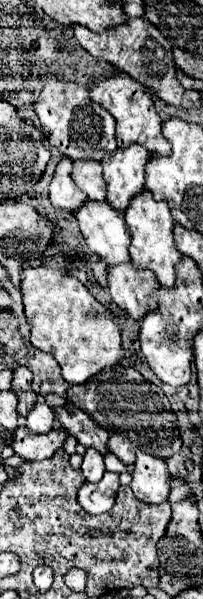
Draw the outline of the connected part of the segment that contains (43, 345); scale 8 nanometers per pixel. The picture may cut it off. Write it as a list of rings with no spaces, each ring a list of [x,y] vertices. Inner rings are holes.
[[[25,268],[21,272],[21,292],[25,316],[31,324],[31,342],[39,350],[55,356],[67,382],[83,384],[91,376],[103,370],[113,370],[121,364],[127,350],[123,348],[121,330],[115,322],[115,314],[109,310],[95,312],[89,306],[89,302],[93,302],[95,298],[89,294],[85,284],[67,274],[65,268]]]

